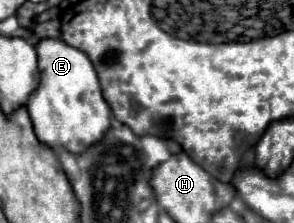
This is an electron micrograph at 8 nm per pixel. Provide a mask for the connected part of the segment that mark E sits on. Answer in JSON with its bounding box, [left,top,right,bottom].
[26,38,110,154]

